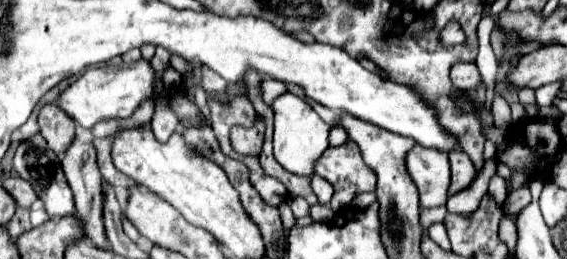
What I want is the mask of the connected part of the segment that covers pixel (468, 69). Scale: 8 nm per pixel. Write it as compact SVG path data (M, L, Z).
M455 64L451 68L451 82L459 90L475 88L479 84L479 80L481 80L481 76L479 76L479 70L475 64Z

